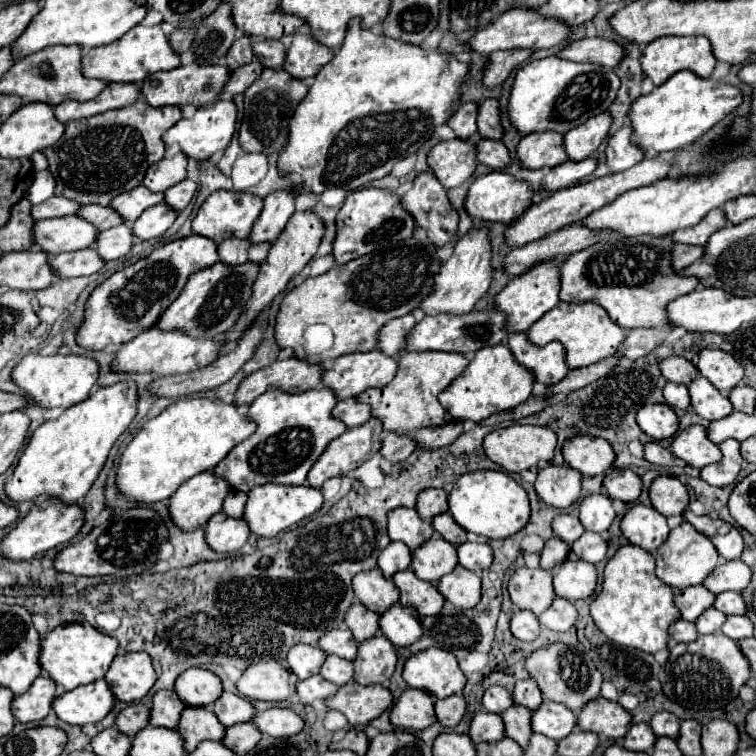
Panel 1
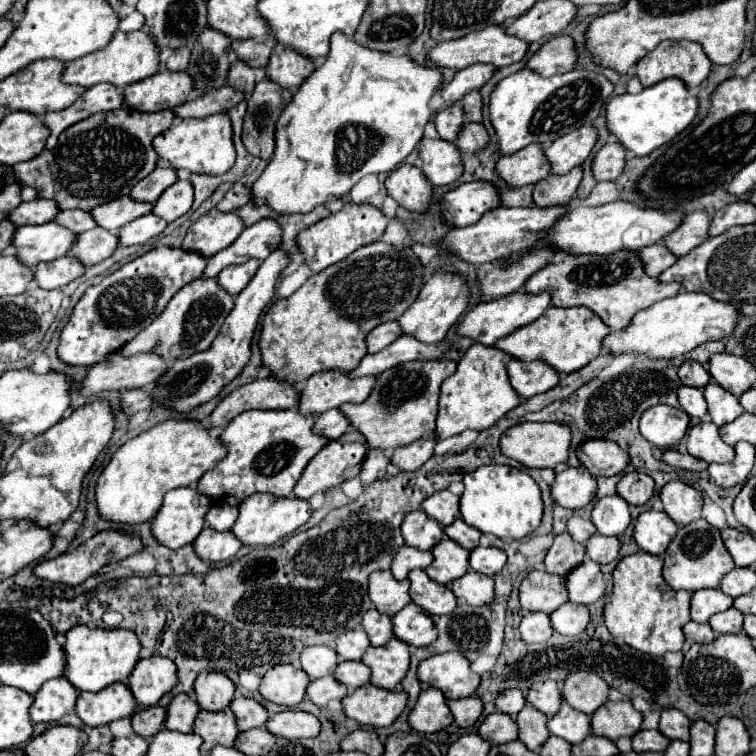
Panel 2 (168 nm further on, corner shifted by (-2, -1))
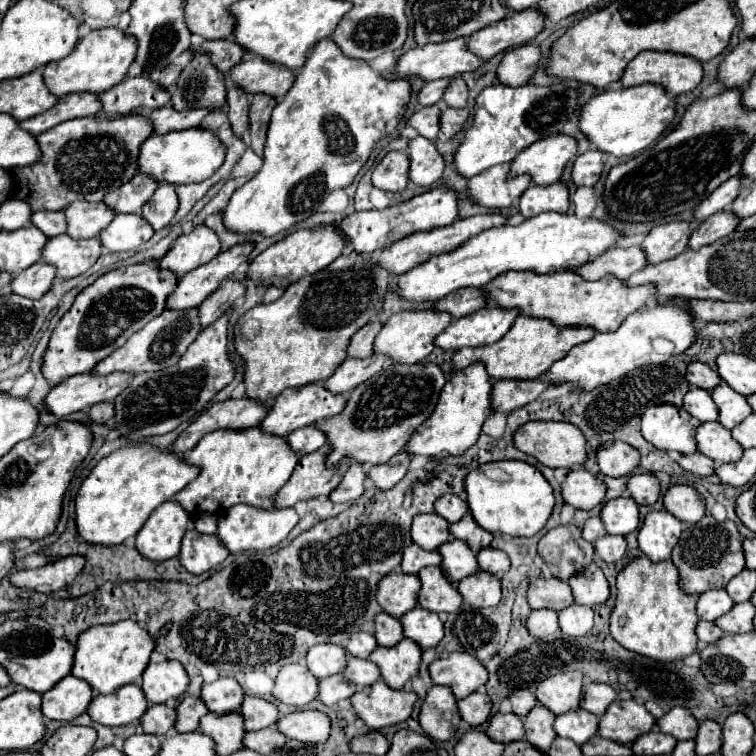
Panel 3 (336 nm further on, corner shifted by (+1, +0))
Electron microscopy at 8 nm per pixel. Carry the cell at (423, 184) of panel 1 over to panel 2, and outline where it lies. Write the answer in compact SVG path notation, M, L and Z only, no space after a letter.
M413 165L397 167L387 177L385 187L399 207L413 213L425 213L433 201L433 185L427 183L423 171Z

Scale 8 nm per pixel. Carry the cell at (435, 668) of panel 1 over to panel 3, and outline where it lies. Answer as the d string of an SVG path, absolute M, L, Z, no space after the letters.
M452 652L430 664L430 676L434 684L450 686L458 700L476 692L488 682L488 670L478 658L466 652Z

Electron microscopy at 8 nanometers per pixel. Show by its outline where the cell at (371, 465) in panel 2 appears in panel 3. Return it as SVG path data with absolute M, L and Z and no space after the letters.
M352 462L350 468L344 472L340 484L330 492L328 498L336 504L352 502L352 500L360 498L364 492L364 484L362 484L364 478L366 478L366 468L360 466L358 462Z

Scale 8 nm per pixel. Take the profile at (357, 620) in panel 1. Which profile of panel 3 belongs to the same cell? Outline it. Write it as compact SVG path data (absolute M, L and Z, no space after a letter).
M386 612L376 616L376 640L380 646L396 646L404 638L402 624L394 616L388 616Z

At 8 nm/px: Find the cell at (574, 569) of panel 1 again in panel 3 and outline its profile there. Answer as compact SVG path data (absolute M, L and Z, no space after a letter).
M590 564L584 572L572 576L568 584L574 592L576 604L582 604L582 606L592 608L592 606L604 604L610 596L610 588L604 578L604 572L596 564Z

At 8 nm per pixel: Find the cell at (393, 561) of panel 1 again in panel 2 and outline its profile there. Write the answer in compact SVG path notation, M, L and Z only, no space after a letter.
M403 545L391 563L391 573L395 579L403 581L411 569L425 569L433 561L431 551L419 551L415 547Z

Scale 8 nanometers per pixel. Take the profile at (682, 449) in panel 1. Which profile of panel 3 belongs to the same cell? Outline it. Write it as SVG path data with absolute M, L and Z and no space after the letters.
M704 422L696 430L698 450L712 458L716 464L724 462L736 462L742 458L744 448L732 438L730 430L720 426L718 422Z

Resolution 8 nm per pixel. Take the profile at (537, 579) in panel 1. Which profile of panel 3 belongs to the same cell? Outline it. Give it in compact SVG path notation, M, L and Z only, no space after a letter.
M536 578L528 588L528 604L530 608L548 608L558 612L572 606L574 598L568 582L558 578Z

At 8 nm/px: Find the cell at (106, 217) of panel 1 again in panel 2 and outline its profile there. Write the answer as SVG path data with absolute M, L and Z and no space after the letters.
M73 209L73 211L61 211L55 221L67 229L71 229L73 233L83 233L83 231L89 231L89 229L95 229L97 223L95 219L91 219L91 213L89 211L79 211L79 209Z

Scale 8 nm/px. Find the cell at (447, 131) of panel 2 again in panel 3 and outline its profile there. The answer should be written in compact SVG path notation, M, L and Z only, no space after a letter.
M428 106L428 108L420 108L416 110L406 124L412 126L420 136L428 138L428 140L436 140L438 132L440 132L440 108L438 106Z

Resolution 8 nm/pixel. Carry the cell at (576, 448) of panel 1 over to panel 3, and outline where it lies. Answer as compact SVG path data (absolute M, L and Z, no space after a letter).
M612 442L600 446L596 458L598 458L600 472L612 478L632 474L634 468L640 464L640 452L628 446L626 442Z

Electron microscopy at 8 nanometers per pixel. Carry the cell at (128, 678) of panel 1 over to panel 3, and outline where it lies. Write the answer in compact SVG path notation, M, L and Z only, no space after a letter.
M164 660L160 664L150 662L142 674L142 690L149 705L178 700L188 690L188 684L190 678L176 660Z

